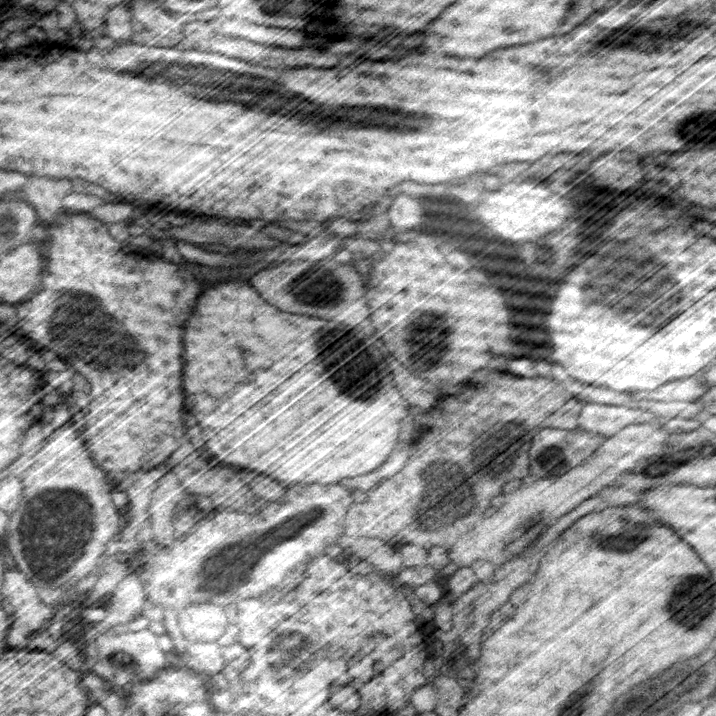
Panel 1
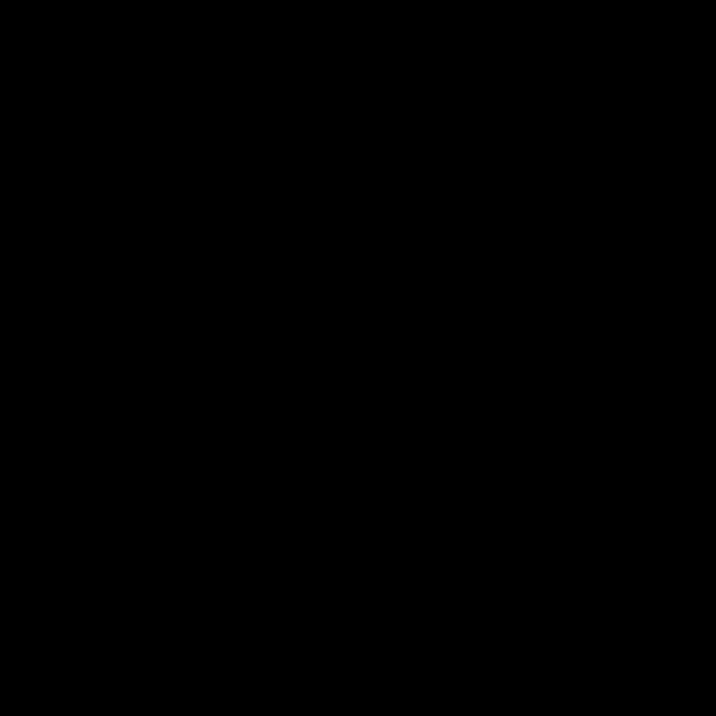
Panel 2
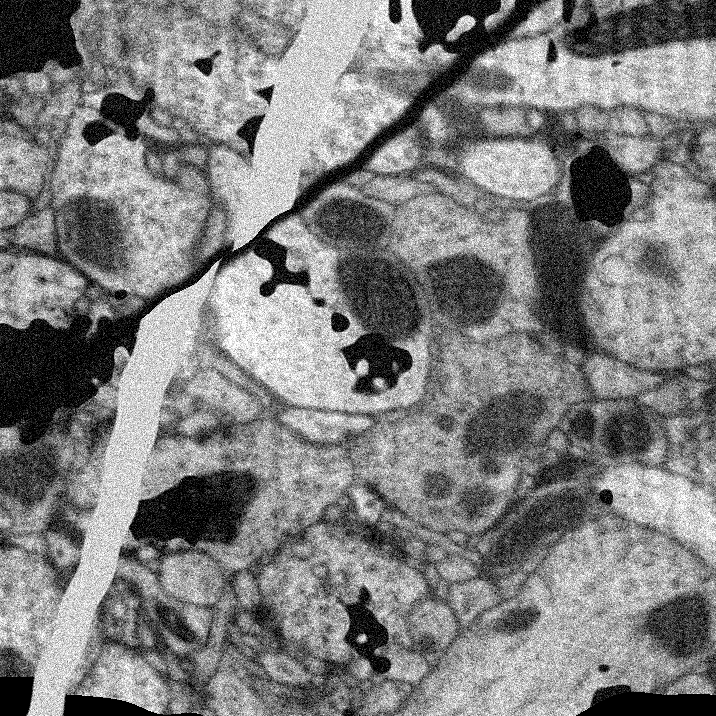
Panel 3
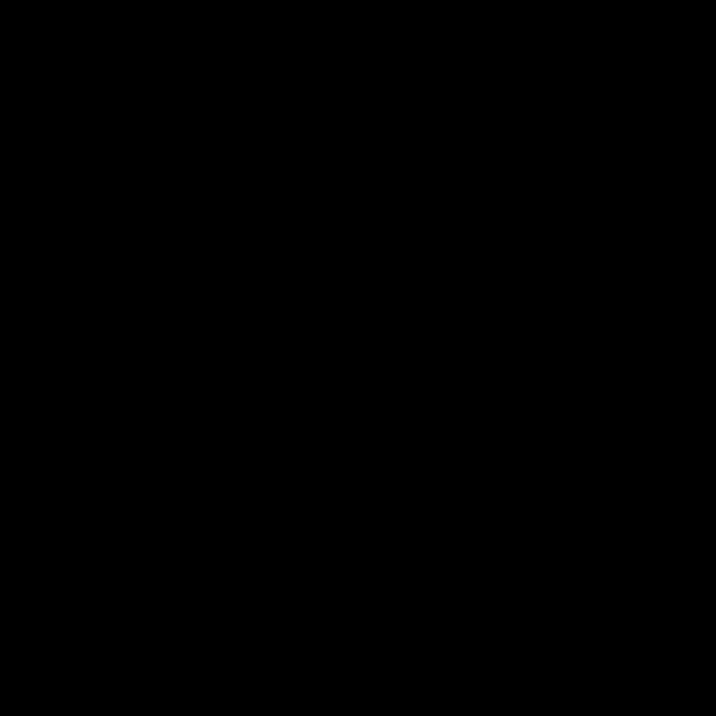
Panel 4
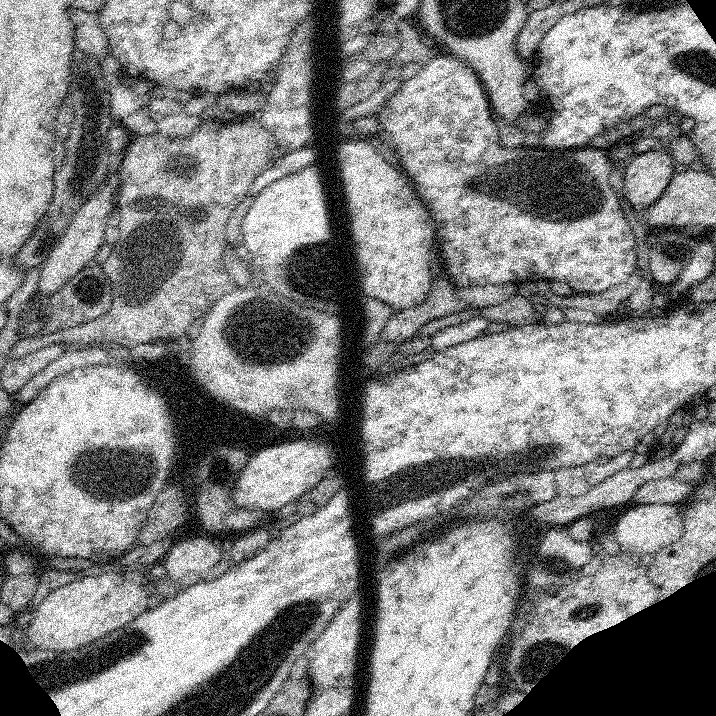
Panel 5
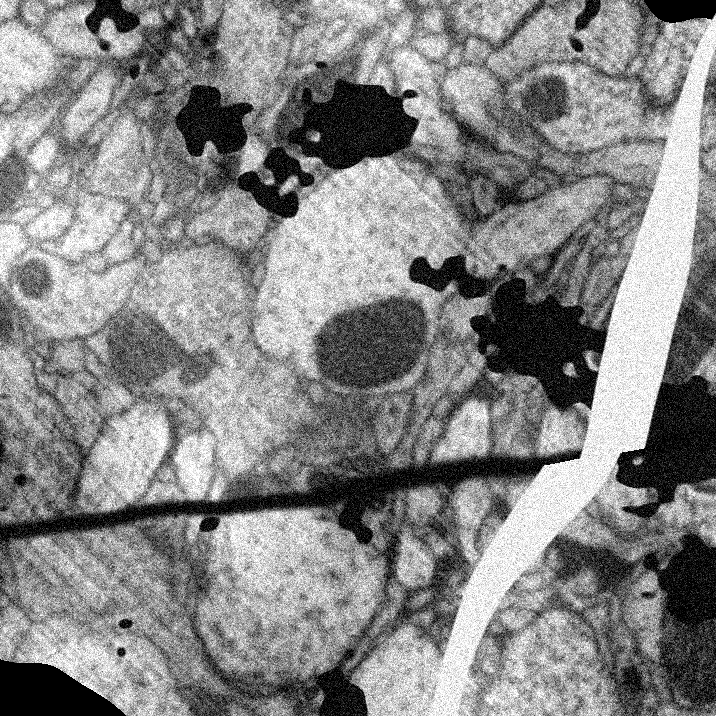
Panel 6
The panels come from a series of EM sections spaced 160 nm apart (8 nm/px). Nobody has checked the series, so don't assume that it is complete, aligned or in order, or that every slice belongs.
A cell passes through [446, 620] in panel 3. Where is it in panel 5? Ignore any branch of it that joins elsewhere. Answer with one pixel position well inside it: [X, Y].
[91, 39]

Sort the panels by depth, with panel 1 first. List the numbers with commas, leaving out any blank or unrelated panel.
1, 5, 3, 6

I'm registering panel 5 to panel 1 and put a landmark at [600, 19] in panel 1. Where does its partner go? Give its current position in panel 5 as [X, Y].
[265, 686]

